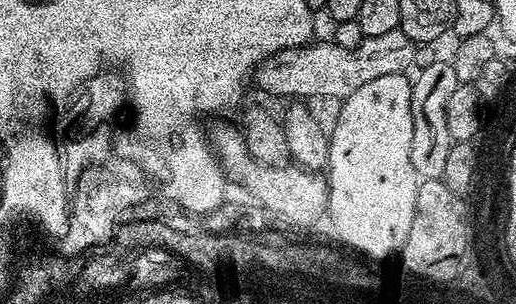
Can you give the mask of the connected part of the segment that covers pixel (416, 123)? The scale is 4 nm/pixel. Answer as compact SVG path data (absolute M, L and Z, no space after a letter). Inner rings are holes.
M439 60L428 68L417 71L412 78L412 168L418 173L419 179L438 180L444 172L444 164L448 160L448 152L452 145L448 136L448 96L456 92L460 85L453 65L449 61Z

